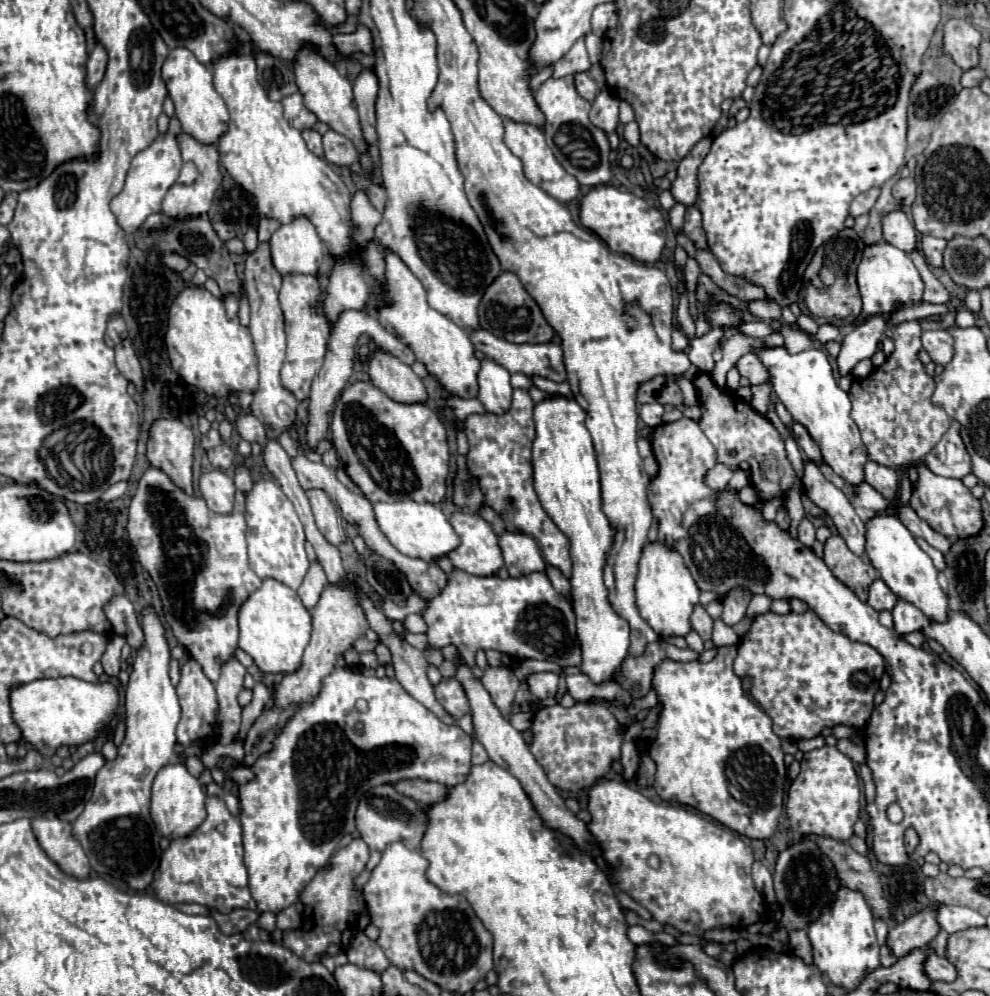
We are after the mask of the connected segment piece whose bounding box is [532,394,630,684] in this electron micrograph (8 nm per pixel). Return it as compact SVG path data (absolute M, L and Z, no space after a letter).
M550 394L542 402L534 406L534 422L536 422L536 438L532 446L532 466L534 466L534 488L540 498L542 508L548 512L548 516L554 520L554 524L564 532L564 536L570 540L570 556L572 556L572 598L574 598L574 612L576 612L576 628L578 638L582 642L582 664L580 670L588 674L596 684L604 680L612 680L612 672L616 672L622 664L622 660L628 656L628 644L630 644L630 628L628 622L616 616L612 606L608 604L608 590L602 580L604 560L606 552L612 544L612 528L608 524L608 518L602 512L600 504L600 474L596 464L596 452L592 446L590 432L584 426L586 410L578 406L574 398L566 398L562 394Z

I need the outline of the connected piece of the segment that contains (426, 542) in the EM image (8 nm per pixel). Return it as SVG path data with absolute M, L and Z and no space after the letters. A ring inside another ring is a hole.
M404 500L396 504L378 502L374 504L374 514L386 538L406 556L420 558L428 564L436 564L442 556L446 556L448 552L460 546L460 538L456 536L452 524L442 514L442 510L434 504L418 504L414 500Z

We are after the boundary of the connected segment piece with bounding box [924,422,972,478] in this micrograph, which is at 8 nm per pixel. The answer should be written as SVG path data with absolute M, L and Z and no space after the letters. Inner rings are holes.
M954 422L944 438L932 448L932 452L924 458L924 464L938 476L964 478L972 470L970 454L960 438L960 424Z

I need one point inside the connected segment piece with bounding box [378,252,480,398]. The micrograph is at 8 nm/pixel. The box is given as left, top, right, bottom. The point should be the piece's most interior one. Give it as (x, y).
(445, 349)

